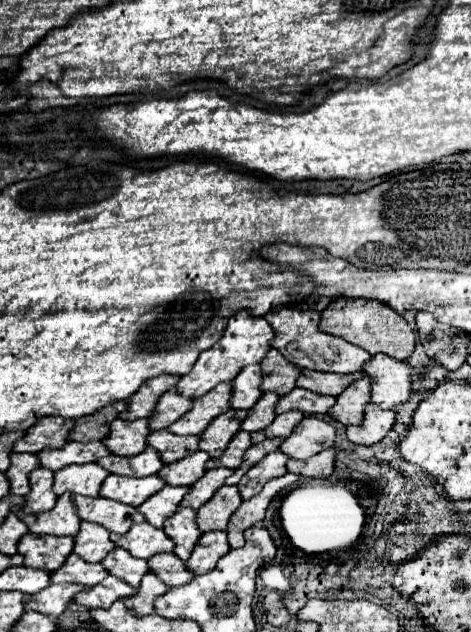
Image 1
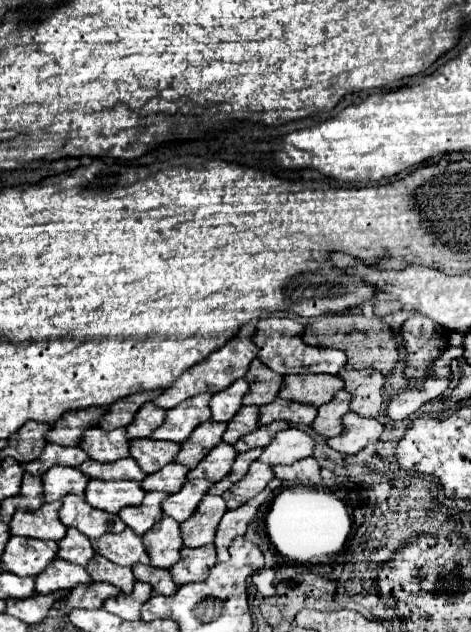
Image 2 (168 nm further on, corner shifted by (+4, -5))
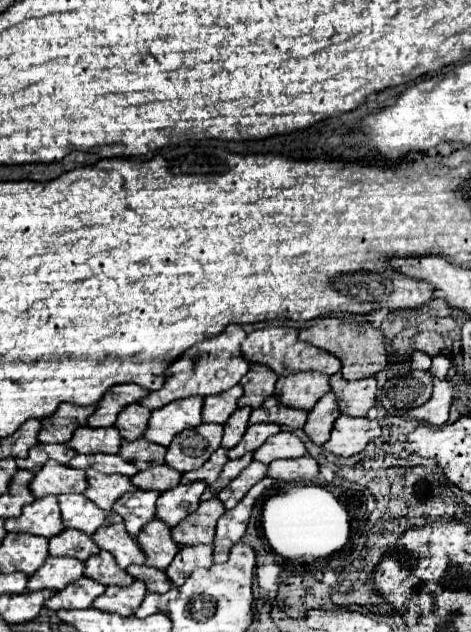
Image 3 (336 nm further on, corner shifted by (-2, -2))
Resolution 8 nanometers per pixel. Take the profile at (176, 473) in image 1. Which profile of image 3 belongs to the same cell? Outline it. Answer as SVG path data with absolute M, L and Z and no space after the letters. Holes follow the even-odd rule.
M167 465L151 467L147 471L139 471L135 477L131 477L131 483L137 489L143 489L143 491L151 489L151 491L159 491L159 493L177 487L179 481L181 481L181 475Z

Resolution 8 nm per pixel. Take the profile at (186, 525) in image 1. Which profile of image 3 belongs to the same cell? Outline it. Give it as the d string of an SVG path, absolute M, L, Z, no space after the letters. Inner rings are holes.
M153 519L143 527L143 531L137 537L137 543L139 547L143 547L143 553L147 555L145 565L161 571L173 561L173 557L179 551L179 545L171 539L171 529L159 519Z

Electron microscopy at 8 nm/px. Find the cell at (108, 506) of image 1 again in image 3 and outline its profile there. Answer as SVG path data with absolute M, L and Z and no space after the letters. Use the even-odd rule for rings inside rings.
M57 495L61 507L61 519L65 527L79 529L87 535L93 535L103 525L121 523L121 515L115 511L103 511L91 503L85 495Z

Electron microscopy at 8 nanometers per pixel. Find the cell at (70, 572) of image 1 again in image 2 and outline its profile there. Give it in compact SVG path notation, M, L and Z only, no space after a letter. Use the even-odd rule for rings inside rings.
M57 558L51 562L51 566L47 566L45 572L41 572L35 578L35 590L37 594L49 594L57 590L71 590L77 584L91 584L91 582L93 578L85 568Z

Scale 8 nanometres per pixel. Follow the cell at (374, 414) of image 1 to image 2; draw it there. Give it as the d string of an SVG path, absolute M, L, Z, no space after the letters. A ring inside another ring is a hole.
M355 412L345 414L343 424L345 424L345 430L339 436L327 440L327 444L331 448L335 448L337 452L343 452L343 454L361 452L367 444L377 442L383 432L383 424L377 418L363 418Z

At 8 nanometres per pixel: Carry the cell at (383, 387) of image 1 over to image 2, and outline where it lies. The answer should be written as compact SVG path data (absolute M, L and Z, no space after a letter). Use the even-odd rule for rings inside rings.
M343 368L339 376L345 380L345 390L353 396L351 410L361 416L377 416L383 410L385 398L381 394L385 386L385 376L379 370L347 370Z

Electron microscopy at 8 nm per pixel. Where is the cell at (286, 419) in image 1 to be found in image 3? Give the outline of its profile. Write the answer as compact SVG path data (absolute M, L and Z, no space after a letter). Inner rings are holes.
M261 423L261 425L251 425L243 439L239 441L237 447L229 449L229 459L237 459L241 455L245 455L247 451L255 451L259 445L263 445L271 435L279 433L281 427L279 425L271 425L271 423Z

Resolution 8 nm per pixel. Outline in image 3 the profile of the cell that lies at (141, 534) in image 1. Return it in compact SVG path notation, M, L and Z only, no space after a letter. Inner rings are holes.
M115 523L115 525L107 525L107 527L99 527L99 531L95 531L91 535L91 539L105 551L109 551L115 559L117 565L121 569L133 565L143 565L145 563L145 553L139 549L137 541L127 535L125 525L123 523Z

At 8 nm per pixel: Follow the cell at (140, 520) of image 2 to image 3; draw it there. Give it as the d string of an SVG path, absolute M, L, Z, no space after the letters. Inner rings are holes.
M137 489L135 493L121 495L115 501L113 511L123 517L123 523L125 523L127 533L131 537L137 537L141 527L155 517L155 501L157 501L157 497L159 497L157 491L141 491L141 489Z

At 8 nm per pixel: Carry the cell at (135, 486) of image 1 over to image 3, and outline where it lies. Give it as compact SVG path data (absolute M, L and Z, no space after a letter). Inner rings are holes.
M87 469L87 489L85 497L93 501L101 509L111 509L111 505L127 491L137 491L137 487L131 483L129 477L123 475L105 475L95 469Z

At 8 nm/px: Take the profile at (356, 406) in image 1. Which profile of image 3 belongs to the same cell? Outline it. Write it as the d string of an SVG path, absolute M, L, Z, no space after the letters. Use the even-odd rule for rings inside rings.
M333 393L321 397L317 401L317 405L309 411L307 415L307 423L303 427L303 431L307 433L307 437L315 443L315 445L323 445L329 439L329 433L333 429L335 419L339 417L339 407L337 407L337 399Z

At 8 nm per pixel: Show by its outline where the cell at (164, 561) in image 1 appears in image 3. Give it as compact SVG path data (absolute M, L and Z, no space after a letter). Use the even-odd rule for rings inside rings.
M131 565L131 567L127 567L127 573L133 579L143 579L143 583L147 583L149 593L167 593L173 587L171 581L167 579L167 575L159 569L153 569L153 567Z

